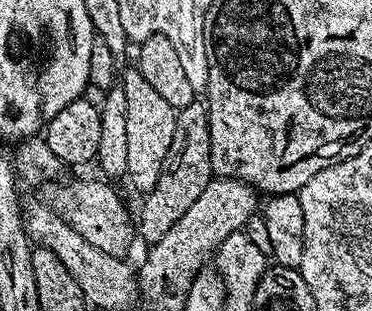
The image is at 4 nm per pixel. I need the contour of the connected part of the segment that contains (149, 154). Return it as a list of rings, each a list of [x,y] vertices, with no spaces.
[[[131,66],[121,76],[121,85],[126,97],[126,182],[132,184],[139,194],[146,194],[157,186],[157,178],[161,178],[161,166],[165,166],[165,154],[169,154],[169,146],[173,143],[173,126],[177,109],[169,106],[149,82],[140,74],[138,67]]]

